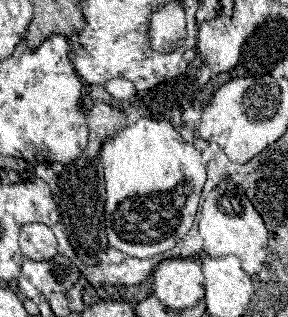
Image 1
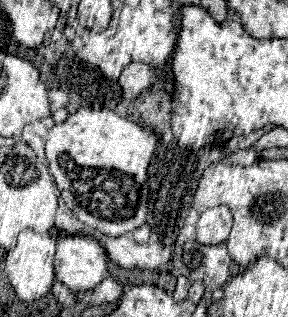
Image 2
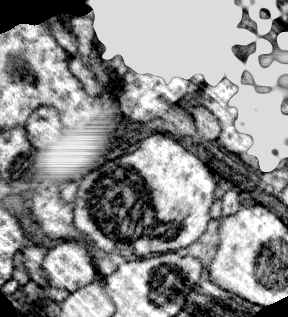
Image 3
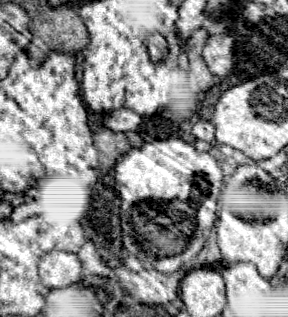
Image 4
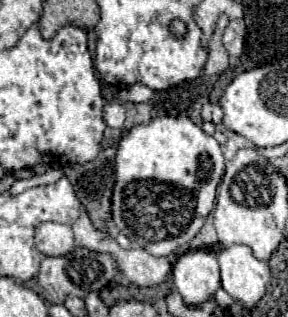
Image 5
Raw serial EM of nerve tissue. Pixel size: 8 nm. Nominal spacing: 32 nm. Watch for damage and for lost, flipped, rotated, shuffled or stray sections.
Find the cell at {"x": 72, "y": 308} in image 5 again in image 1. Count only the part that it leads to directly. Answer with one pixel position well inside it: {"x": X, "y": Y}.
{"x": 58, "y": 302}

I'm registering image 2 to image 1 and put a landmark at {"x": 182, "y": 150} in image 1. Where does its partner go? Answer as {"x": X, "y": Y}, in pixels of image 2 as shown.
{"x": 66, "y": 131}

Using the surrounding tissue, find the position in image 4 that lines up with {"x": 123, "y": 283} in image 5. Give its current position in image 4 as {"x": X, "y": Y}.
{"x": 134, "y": 303}

